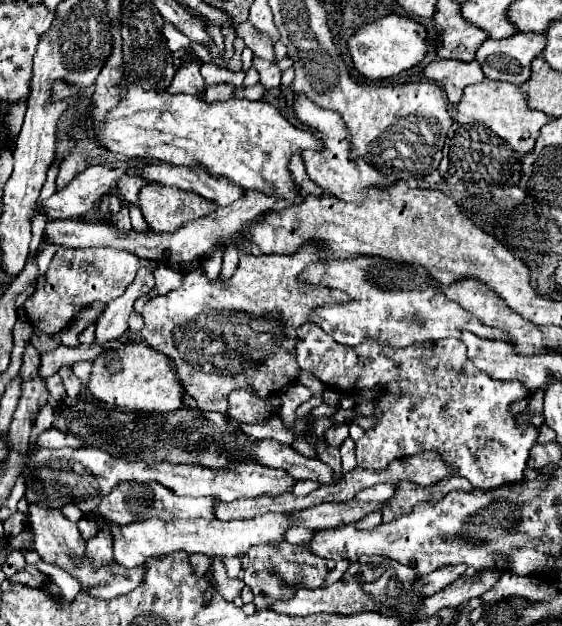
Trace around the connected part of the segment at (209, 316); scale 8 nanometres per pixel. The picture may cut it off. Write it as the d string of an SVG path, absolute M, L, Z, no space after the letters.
M306 245L302 247L302 251L298 251L298 255L292 257L264 253L258 257L242 255L234 275L228 281L222 281L222 309L218 309L218 305L208 307L208 277L204 269L188 271L184 273L182 285L178 289L170 291L168 295L156 295L144 305L144 329L138 333L126 333L126 343L144 341L152 349L168 355L176 363L186 393L198 403L198 409L204 413L216 411L228 415L228 395L246 385L252 385L258 397L278 393L286 385L294 383L300 375L295 350L296 329L306 323L306 311L310 311L310 307L320 307L322 303L342 303L342 299L346 299L342 291L338 293L328 287L310 287L306 283L298 283L296 277L298 273L302 273L302 267L318 261L320 253L320 247Z

